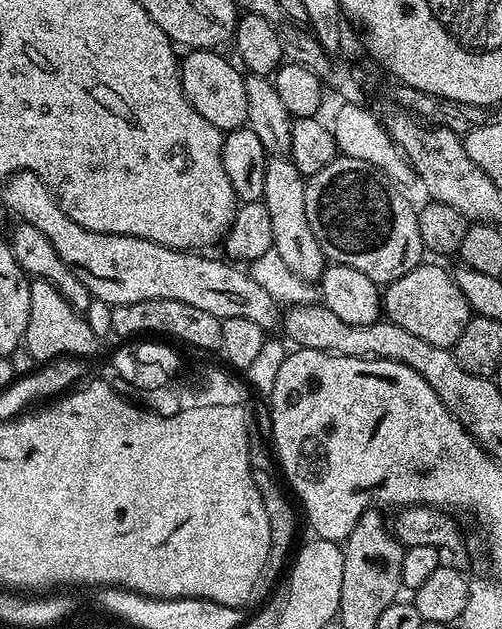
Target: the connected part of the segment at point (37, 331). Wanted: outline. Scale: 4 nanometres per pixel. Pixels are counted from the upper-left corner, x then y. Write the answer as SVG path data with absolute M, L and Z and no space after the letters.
M30 281L29 295L31 296L31 312L27 316L27 332L23 345L31 352L34 363L44 364L53 362L56 358L88 359L88 354L97 350L99 336L91 332L91 324L84 313L75 311L58 290L53 289L47 282Z

